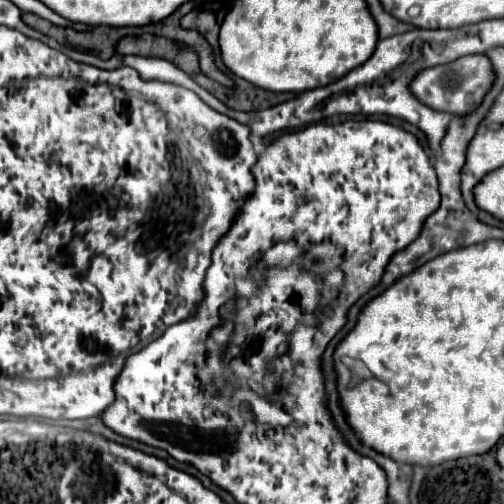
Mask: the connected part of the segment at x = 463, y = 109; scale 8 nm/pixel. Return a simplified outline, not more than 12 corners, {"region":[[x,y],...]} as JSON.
{"region":[[486,55],[420,71],[410,89],[458,117],[480,107],[496,73]]}

